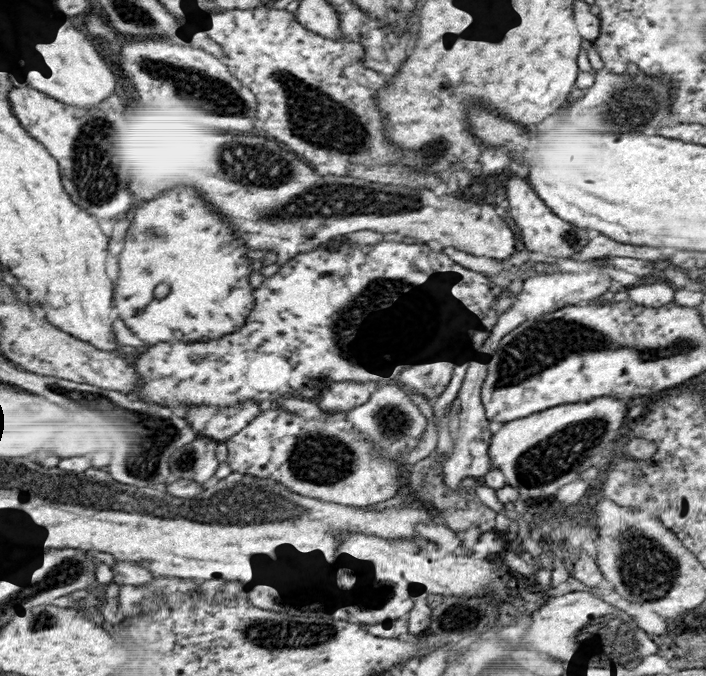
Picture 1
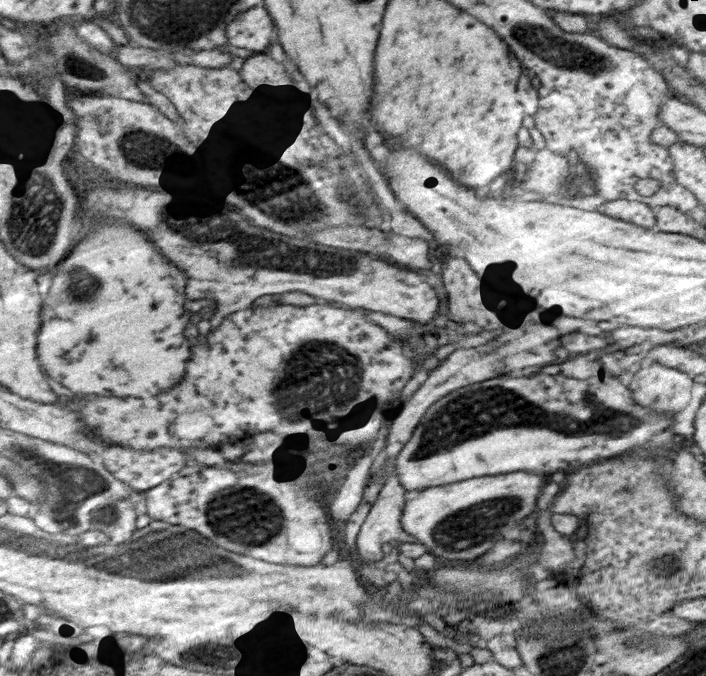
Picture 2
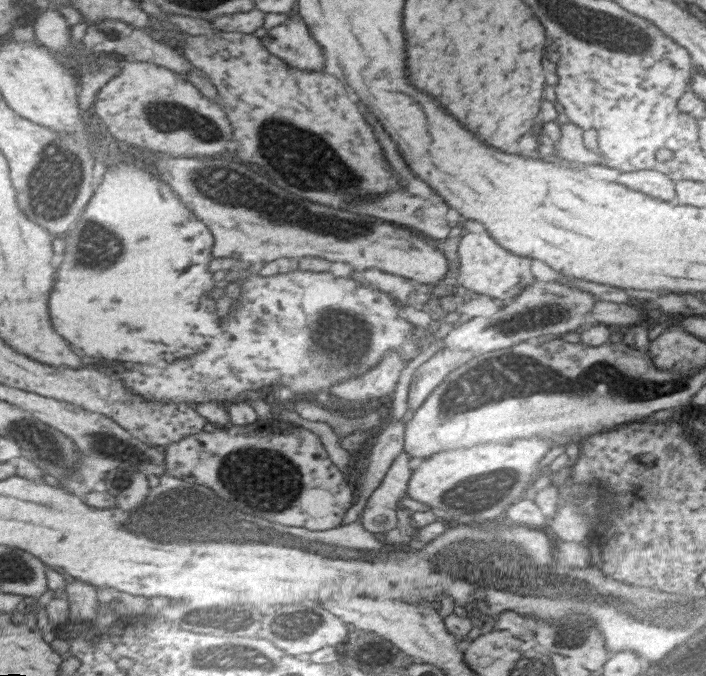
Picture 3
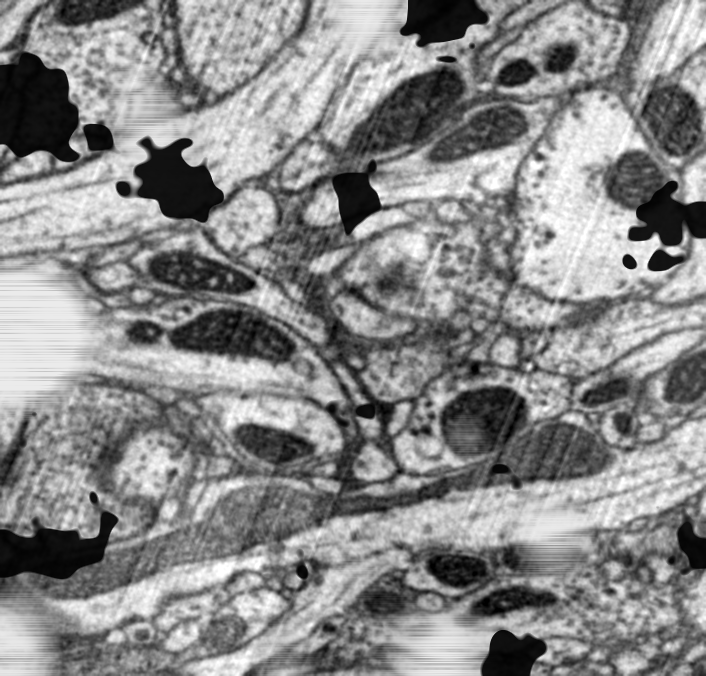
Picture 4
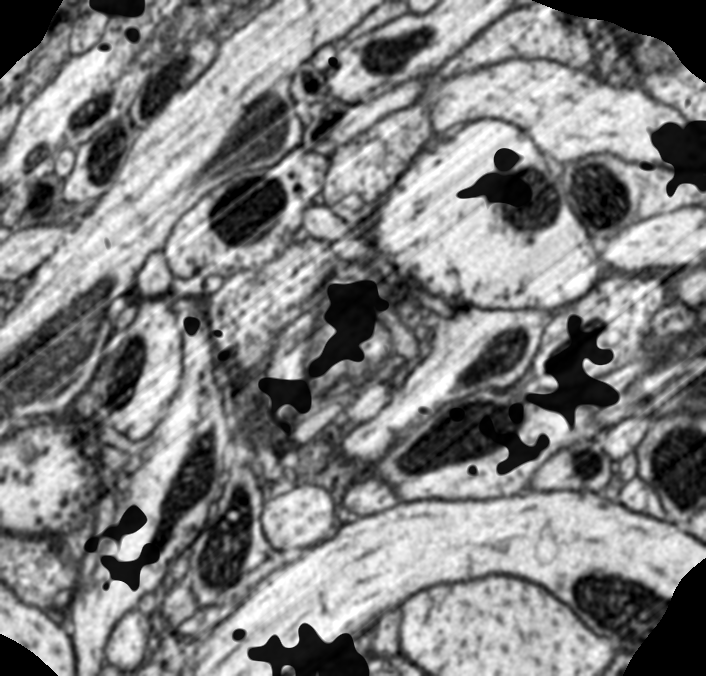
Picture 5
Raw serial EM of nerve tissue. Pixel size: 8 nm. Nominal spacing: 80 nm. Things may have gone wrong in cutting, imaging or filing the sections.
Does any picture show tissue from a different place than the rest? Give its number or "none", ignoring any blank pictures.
none

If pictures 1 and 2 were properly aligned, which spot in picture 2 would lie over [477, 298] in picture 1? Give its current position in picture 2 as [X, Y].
[405, 364]

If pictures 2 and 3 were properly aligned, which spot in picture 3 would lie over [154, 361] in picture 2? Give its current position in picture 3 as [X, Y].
[170, 322]

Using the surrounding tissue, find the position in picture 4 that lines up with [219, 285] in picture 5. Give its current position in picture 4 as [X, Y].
[403, 408]

